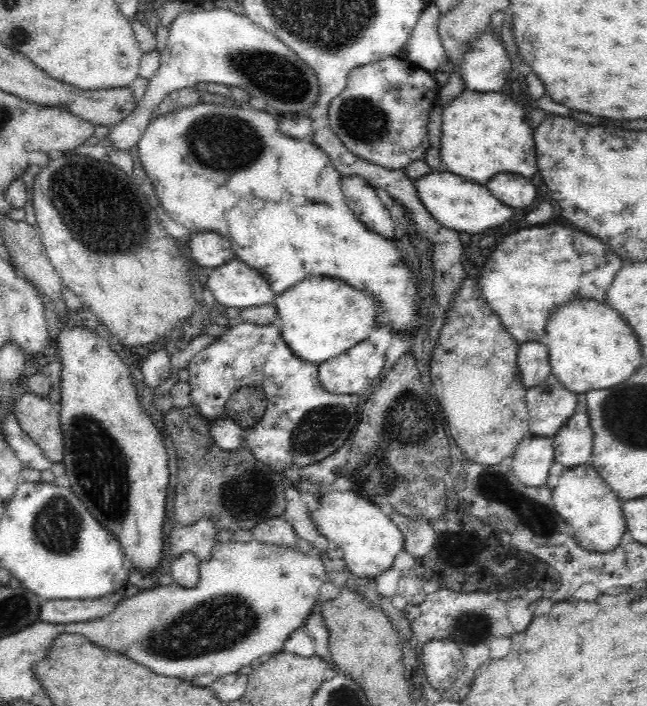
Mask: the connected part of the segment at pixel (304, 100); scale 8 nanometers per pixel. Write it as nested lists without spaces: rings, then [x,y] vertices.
[[[191,6],[188,11],[180,14],[169,27],[169,34],[164,50],[159,52],[161,61],[156,74],[150,78],[149,85],[135,107],[124,120],[110,127],[108,143],[120,150],[129,150],[138,144],[146,127],[150,124],[154,108],[156,108],[170,92],[186,87],[193,87],[197,82],[208,82],[236,86],[248,92],[250,96],[260,97],[270,103],[285,116],[296,117],[298,114],[308,115],[321,95],[317,74],[279,38],[254,24],[250,18],[241,13],[234,13],[224,6],[212,10]]]

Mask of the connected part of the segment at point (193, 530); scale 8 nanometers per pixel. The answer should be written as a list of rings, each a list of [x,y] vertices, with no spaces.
[[[202,517],[193,525],[178,526],[170,533],[169,553],[172,558],[182,556],[185,552],[193,552],[201,562],[212,558],[212,549],[218,542],[219,530],[209,517]]]

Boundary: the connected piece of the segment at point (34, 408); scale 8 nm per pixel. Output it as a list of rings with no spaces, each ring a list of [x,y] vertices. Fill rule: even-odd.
[[[22,391],[22,396],[13,402],[13,415],[22,430],[53,463],[63,460],[60,412],[48,398]]]

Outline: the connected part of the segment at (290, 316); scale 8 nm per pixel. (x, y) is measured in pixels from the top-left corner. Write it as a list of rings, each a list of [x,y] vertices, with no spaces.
[[[313,276],[302,279],[294,286],[291,286],[284,293],[280,293],[275,298],[275,305],[279,316],[279,325],[282,330],[282,339],[290,347],[292,353],[302,361],[322,365],[322,362],[335,358],[350,348],[369,339],[369,335],[376,328],[376,304],[374,298],[364,294],[363,290],[358,290],[350,286],[347,282],[339,278],[326,276]]]

